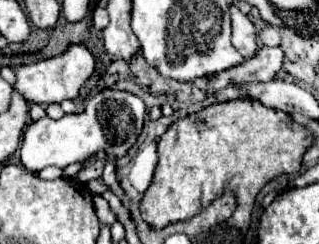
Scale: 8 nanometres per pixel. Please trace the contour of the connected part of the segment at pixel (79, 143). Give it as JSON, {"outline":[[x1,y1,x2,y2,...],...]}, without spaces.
{"outline":[[103,89,85,99,85,109,77,115,63,115,61,119,43,117,33,121,23,133,23,145,19,149,21,165,33,173,55,165,65,169,71,163,85,163,89,157,103,151,113,159,121,159,135,145,147,107,143,99,119,89]]}

